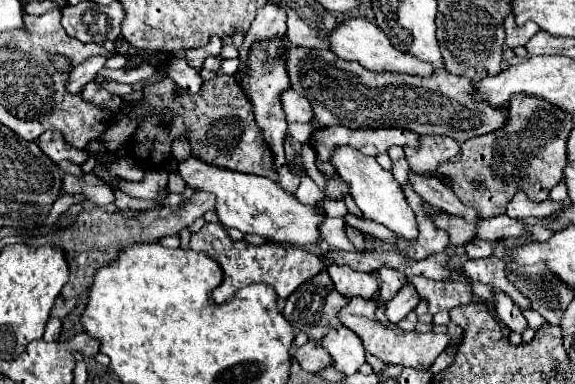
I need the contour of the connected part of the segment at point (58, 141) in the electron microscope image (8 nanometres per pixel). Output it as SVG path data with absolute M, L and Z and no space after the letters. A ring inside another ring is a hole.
M43 132L43 136L39 136L35 142L39 144L39 148L43 148L43 152L47 152L47 156L51 156L51 160L55 160L55 164L59 164L61 160L83 164L87 158L85 152L79 152L69 146L59 132Z

